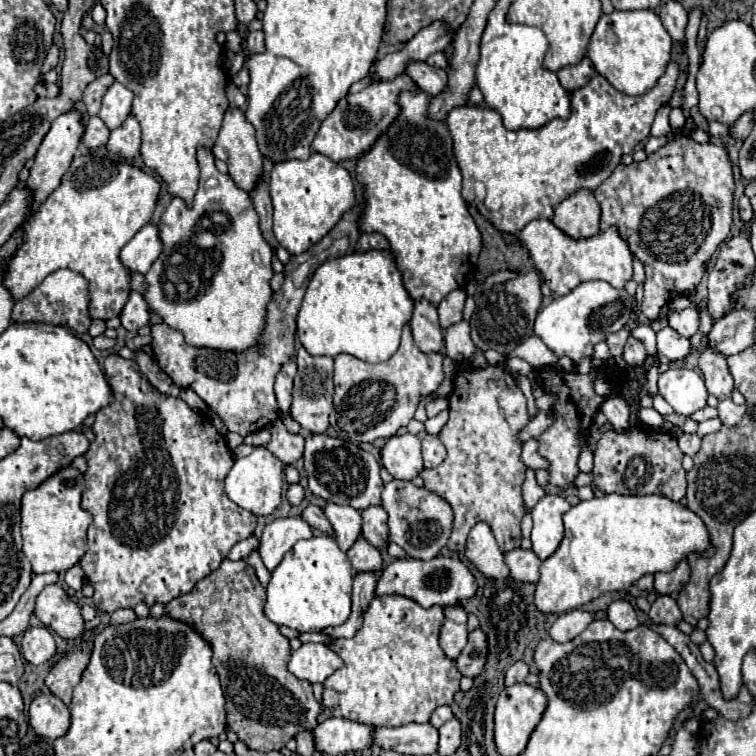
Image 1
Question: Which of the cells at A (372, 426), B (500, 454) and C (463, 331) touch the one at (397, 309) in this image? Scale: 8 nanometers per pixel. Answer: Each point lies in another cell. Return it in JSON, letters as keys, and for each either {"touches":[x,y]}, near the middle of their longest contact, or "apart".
{"A":{"touches":[375,362]},"B":"apart","C":"apart"}

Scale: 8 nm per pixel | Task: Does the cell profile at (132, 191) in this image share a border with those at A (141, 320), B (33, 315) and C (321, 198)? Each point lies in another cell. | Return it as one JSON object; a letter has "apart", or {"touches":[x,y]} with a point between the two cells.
{"A":{"touches":[125,303]},"B":{"touches":[73,271]},"C":"apart"}

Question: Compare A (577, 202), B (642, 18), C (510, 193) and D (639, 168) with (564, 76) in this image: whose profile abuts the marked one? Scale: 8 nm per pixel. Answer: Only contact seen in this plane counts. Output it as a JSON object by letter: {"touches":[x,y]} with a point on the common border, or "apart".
{"A":"apart","B":{"touches":[591,63]},"C":{"touches":[585,84]},"D":"apart"}

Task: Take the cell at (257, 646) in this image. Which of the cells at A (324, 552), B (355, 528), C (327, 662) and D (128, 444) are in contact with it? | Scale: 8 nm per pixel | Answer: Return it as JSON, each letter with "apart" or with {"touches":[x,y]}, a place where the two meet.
{"A":{"touches":[265,612]},"B":"apart","C":{"touches":[293,673]},"D":{"touches":[196,583]}}

